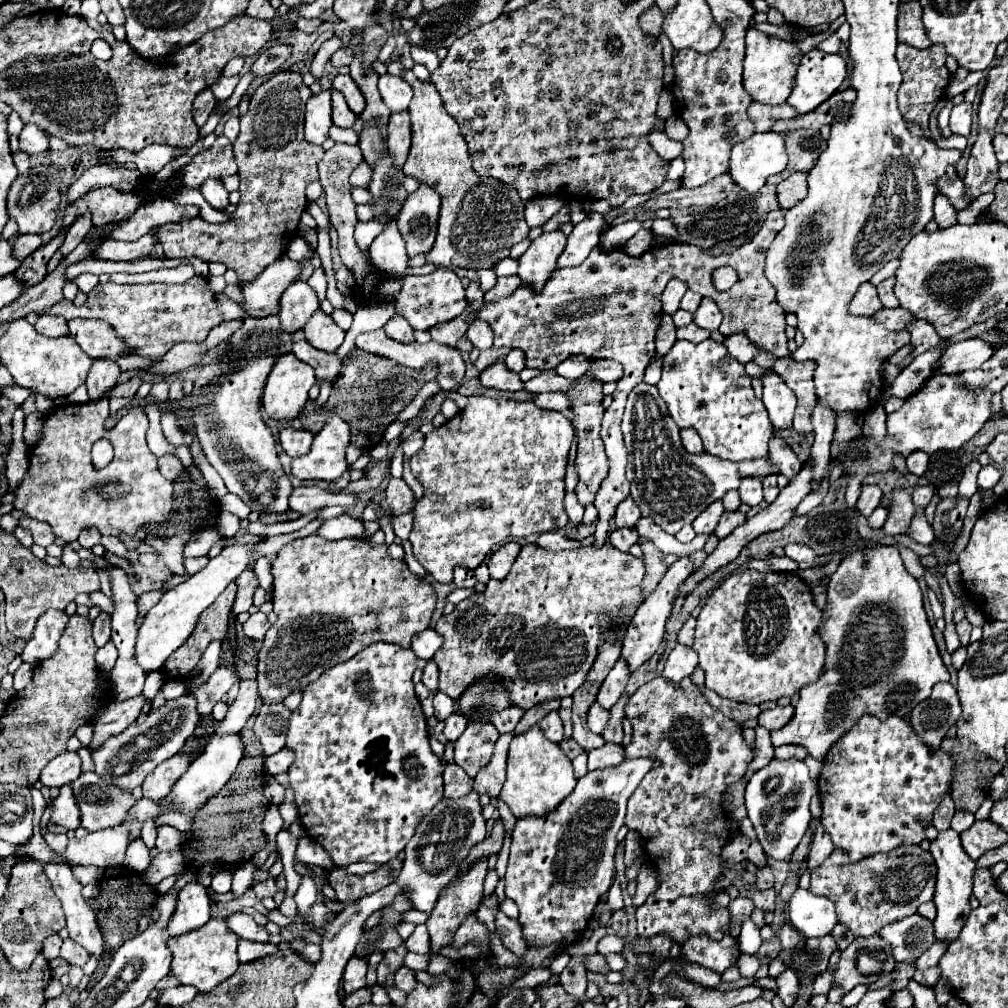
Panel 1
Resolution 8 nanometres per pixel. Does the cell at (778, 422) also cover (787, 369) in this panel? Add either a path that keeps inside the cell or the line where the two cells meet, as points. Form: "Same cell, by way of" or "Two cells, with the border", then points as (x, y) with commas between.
Two cells, with the border (772, 369), (777, 373), (777, 376), (781, 377), (781, 380), (784, 380), (784, 383), (797, 397), (797, 407), (791, 428)

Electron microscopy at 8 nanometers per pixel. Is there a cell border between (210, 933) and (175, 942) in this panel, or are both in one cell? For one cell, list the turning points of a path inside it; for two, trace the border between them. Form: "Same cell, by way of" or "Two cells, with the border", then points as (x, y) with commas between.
Same cell, by way of (193, 945)

